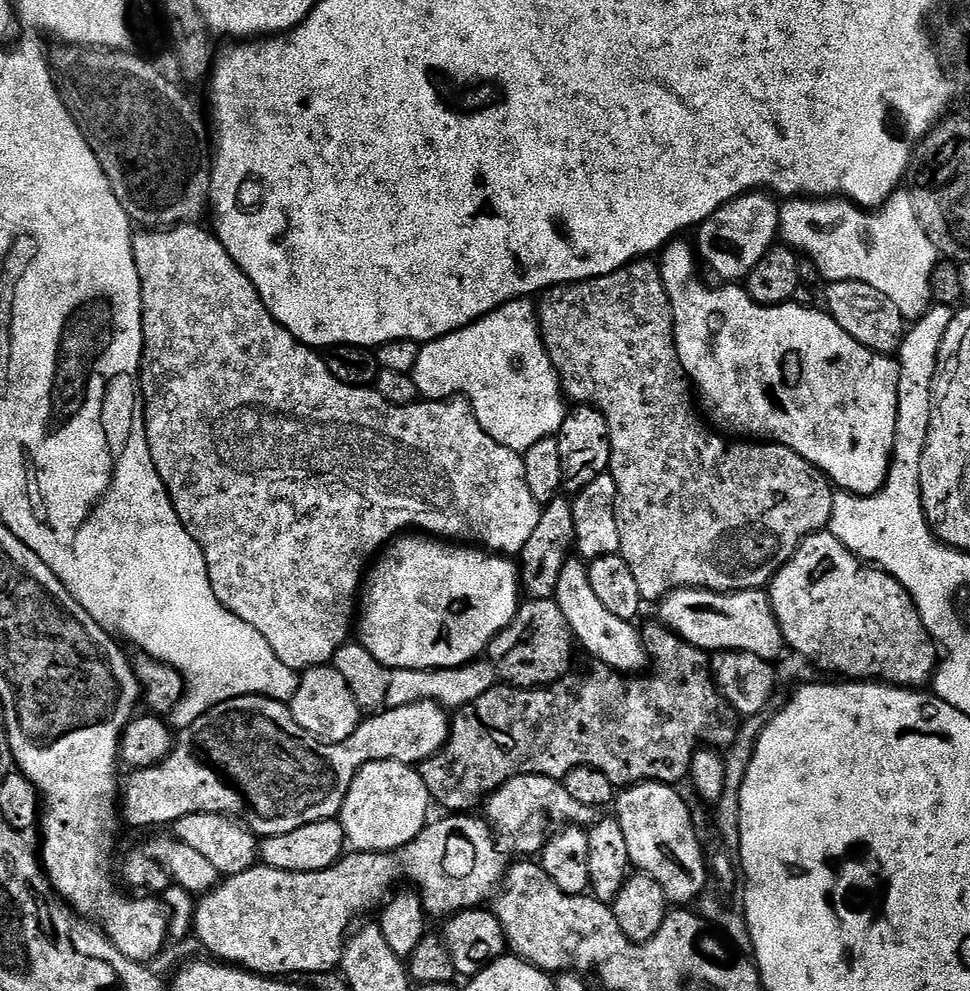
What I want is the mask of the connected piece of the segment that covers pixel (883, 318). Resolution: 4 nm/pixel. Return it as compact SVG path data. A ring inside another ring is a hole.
M857 280L831 282L825 288L828 288L824 292L824 300L828 303L827 313L838 322L838 326L842 326L842 330L846 330L846 334L850 334L850 338L875 352L899 353L900 343L904 341L906 321L898 306L894 306L886 294Z

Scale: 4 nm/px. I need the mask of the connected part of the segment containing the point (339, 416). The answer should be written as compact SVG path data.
M193 222L190 224L177 224L175 228L140 230L133 235L132 245L134 246L134 262L138 266L138 278L142 282L144 353L140 362L139 377L146 442L150 446L150 458L154 458L154 466L170 494L172 505L182 522L182 526L194 538L194 542L198 542L198 546L206 558L206 570L210 578L210 586L214 590L218 602L222 602L222 606L226 606L226 610L230 610L235 616L242 618L242 622L250 622L250 626L254 626L254 630L258 630L258 634L262 634L262 638L266 638L266 642L270 642L270 650L274 650L274 654L278 654L278 658L282 658L282 662L286 662L286 666L297 670L307 670L327 665L334 658L336 651L343 644L349 643L350 636L348 636L348 631L351 628L353 631L354 628L354 617L358 612L358 593L362 588L362 577L365 575L373 557L401 530L419 530L421 533L431 534L436 538L447 538L452 542L475 542L493 554L503 554L509 558L519 554L522 546L526 546L527 540L530 539L530 533L538 527L538 518L542 511L542 505L536 501L534 494L530 494L530 486L526 486L526 466L524 465L523 455L510 450L506 446L502 446L498 442L494 442L494 438L490 438L490 434L486 434L482 430L472 405L463 398L447 400L421 399L414 404L394 406L390 402L386 402L386 398L382 398L382 394L378 394L375 387L359 388L358 386L350 386L346 382L338 382L338 378L334 378L334 374L330 374L330 370L324 361L324 356L319 351L309 348L307 344L301 344L272 317L268 307L256 295L250 278L246 278L246 274L242 274L242 270L236 265L234 258L230 258L230 254L226 254L222 242L218 242L218 238L209 229L207 232L206 229L199 228L200 226L199 223Z

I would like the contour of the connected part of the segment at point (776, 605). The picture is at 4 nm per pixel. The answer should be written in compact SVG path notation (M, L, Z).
M831 530L804 539L766 591L785 645L808 659L813 669L837 672L837 677L852 682L883 682L917 690L931 681L938 663L938 645L926 630L910 594L889 572L854 555Z

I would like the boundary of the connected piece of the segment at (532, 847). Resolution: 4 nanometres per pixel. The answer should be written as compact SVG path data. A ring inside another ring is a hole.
M519 776L502 785L487 797L486 823L492 829L497 845L505 853L517 852L517 857L532 858L543 853L554 829L565 826L588 826L597 819L597 809L574 802L563 783L549 776Z

